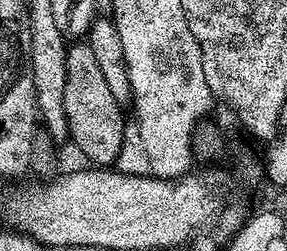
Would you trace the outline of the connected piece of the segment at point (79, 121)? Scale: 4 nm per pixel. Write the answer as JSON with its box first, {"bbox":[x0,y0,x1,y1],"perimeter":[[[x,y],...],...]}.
{"bbox":[65,43,124,167],"perimeter":[[[71,43],[67,47],[65,59],[65,119],[69,141],[72,141],[95,167],[111,167],[116,164],[119,152],[123,149],[123,113],[124,106],[113,99],[109,87],[105,84],[105,75],[97,67],[90,45]]]}

